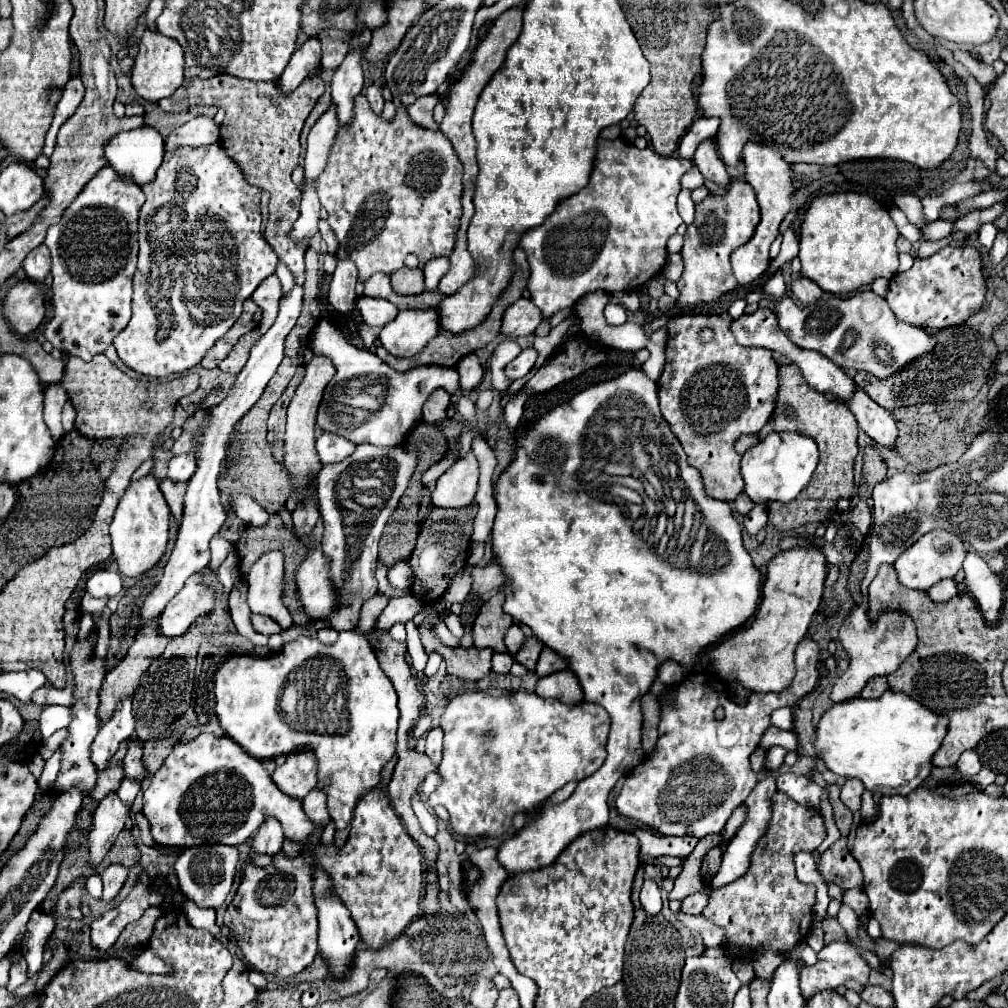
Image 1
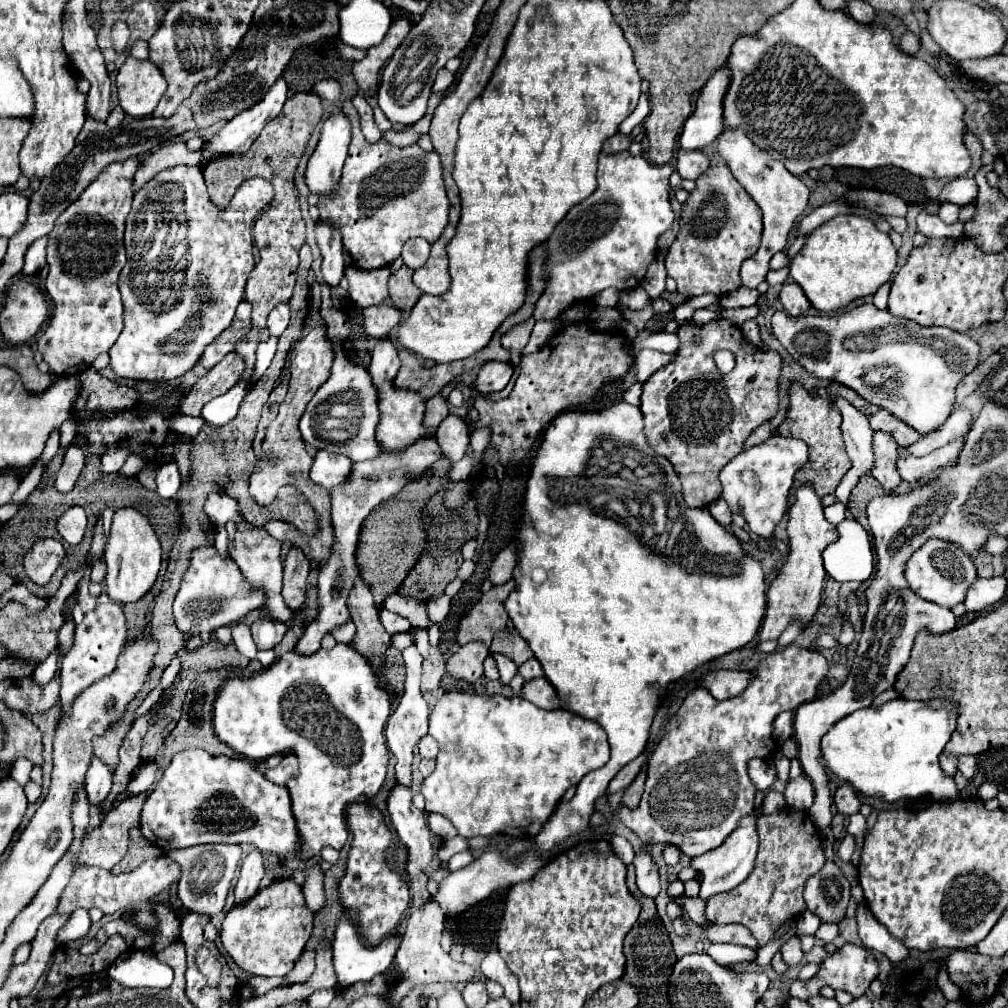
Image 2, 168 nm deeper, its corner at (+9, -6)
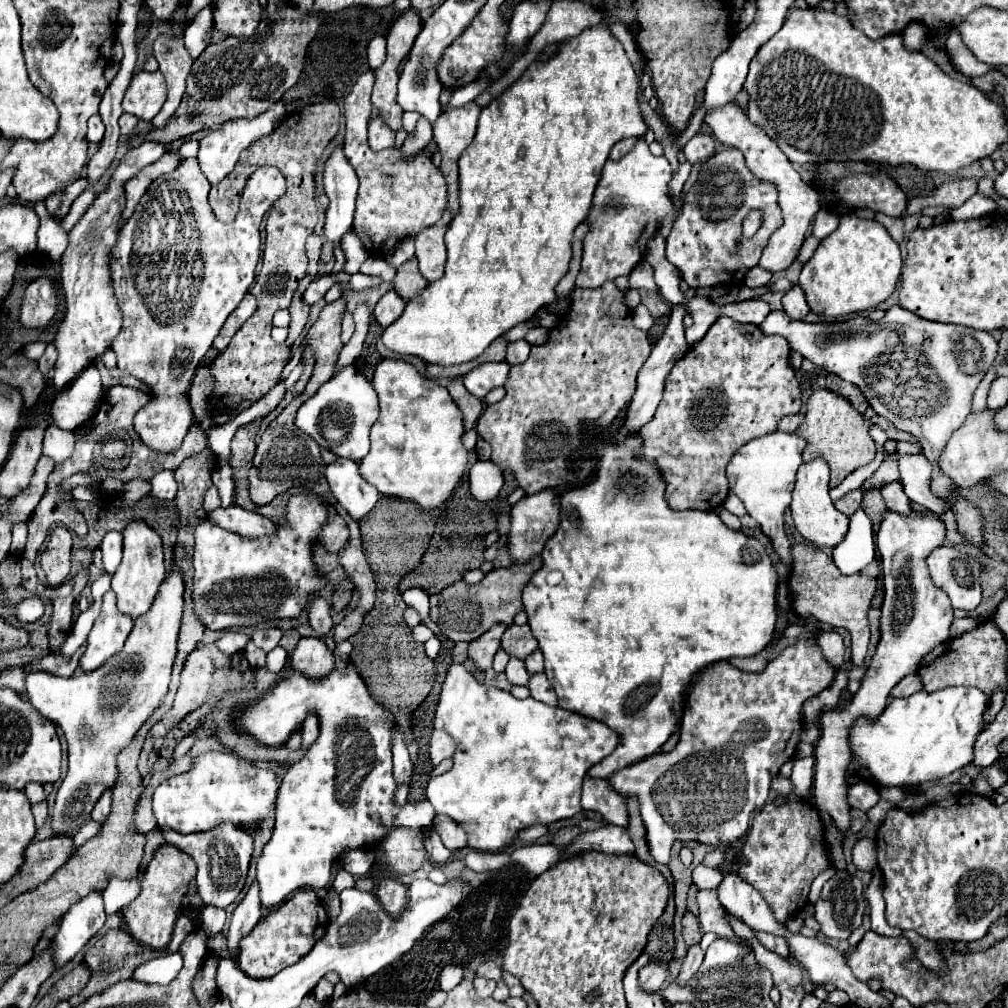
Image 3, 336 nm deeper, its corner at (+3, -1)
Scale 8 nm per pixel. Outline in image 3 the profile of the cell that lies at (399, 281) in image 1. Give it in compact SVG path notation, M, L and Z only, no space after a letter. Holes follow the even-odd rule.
M416 257L408 259L398 267L398 273L394 277L394 289L404 301L410 301L414 295L420 295L426 289L426 285L428 281L420 275Z

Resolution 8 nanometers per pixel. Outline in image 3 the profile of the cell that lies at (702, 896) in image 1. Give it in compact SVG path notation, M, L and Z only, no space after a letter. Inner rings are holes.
M690 945L688 955L686 955L684 963L682 963L682 971L678 975L680 985L684 985L698 971L698 967L702 965L702 959L704 959L704 951L700 949L700 945Z

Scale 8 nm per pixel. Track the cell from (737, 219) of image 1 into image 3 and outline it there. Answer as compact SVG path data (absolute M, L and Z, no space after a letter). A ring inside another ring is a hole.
M726 149L716 153L712 159L708 159L692 189L684 195L684 209L682 215L674 221L672 231L666 239L666 257L668 261L680 271L682 279L692 287L714 287L714 285L732 285L732 283L742 283L746 273L758 265L758 259L762 255L762 249L766 247L770 235L782 225L782 215L780 207L776 201L776 187L772 183L756 179L746 163L740 151L736 149ZM758 209L762 213L762 225L758 233L752 239L744 239L742 235L742 221L750 211Z

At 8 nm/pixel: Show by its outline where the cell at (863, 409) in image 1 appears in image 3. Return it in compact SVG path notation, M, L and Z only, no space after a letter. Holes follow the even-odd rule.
M892 481L892 483L884 485L880 491L882 491L884 503L888 509L894 509L898 513L910 513L910 499L906 497L900 481Z

